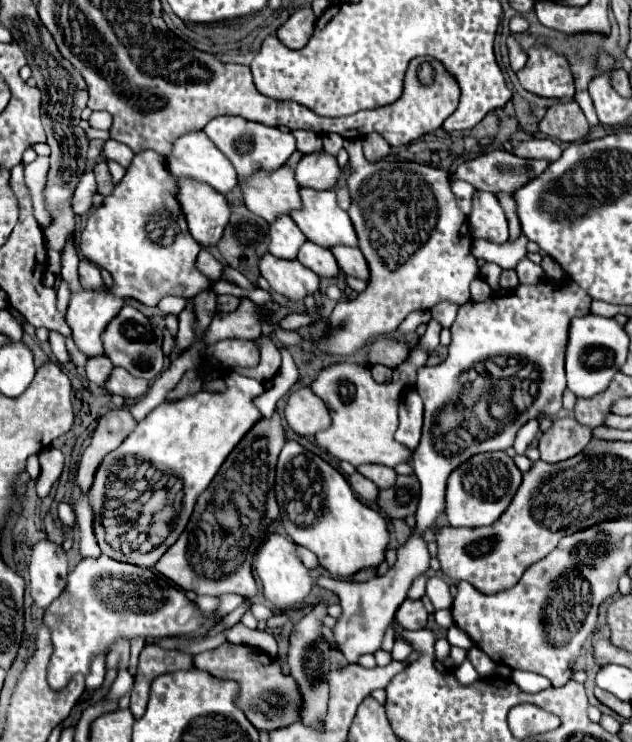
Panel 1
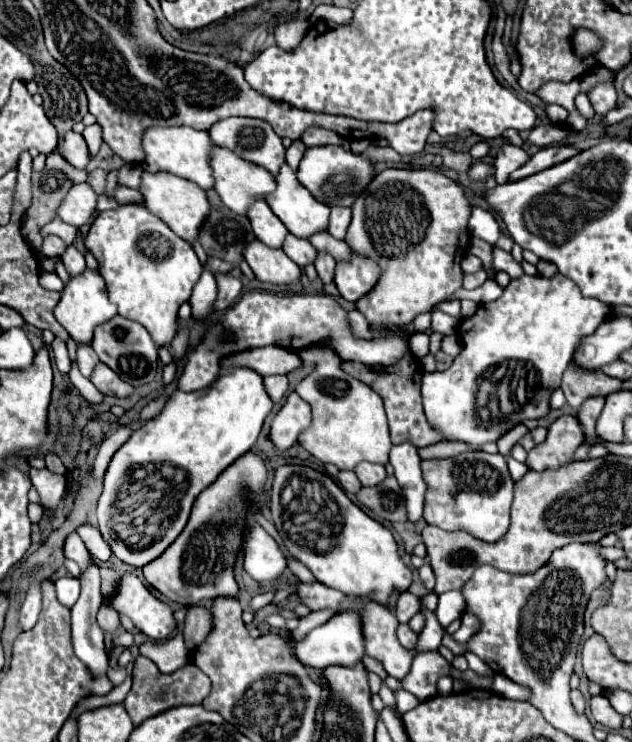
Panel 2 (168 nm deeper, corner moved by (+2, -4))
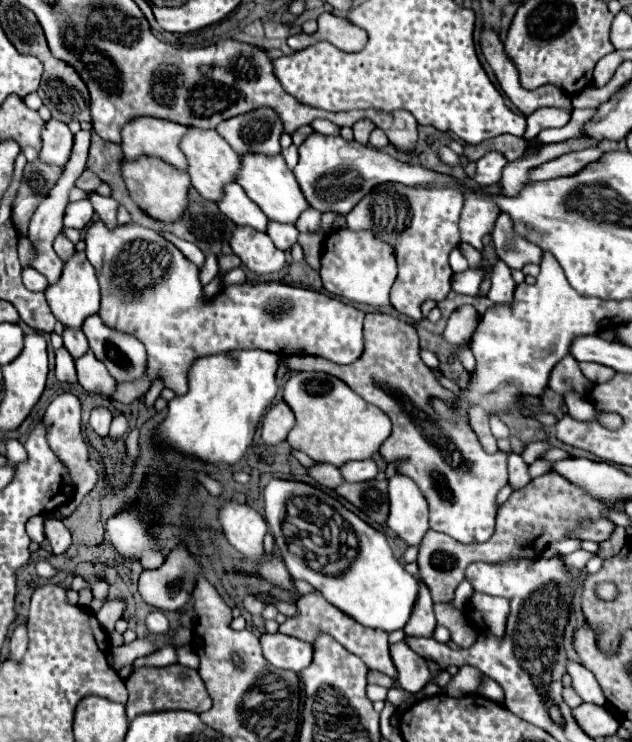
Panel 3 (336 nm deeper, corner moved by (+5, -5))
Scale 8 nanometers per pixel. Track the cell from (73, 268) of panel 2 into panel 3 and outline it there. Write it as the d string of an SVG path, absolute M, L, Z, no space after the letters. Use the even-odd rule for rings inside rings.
M60 232L60 234L56 236L56 240L54 240L54 252L56 252L62 260L68 260L68 256L72 256L74 250L76 250L74 244Z

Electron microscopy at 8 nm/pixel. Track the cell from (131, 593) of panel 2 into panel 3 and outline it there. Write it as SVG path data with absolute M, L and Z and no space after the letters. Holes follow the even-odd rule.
M160 610L150 612L150 614L148 614L148 618L146 618L146 624L148 624L148 630L150 630L152 634L166 634L166 632L168 632L168 628L170 628L168 618L166 618Z

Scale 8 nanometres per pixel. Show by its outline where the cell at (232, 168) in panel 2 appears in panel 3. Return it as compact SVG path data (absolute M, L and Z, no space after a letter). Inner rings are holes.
M188 126L188 132L184 140L180 142L180 150L184 152L188 160L188 176L192 186L198 190L200 196L206 200L218 200L220 198L220 188L228 182L234 180L238 168L240 168L240 156L230 148L230 144L216 132L216 130L202 130L196 126Z

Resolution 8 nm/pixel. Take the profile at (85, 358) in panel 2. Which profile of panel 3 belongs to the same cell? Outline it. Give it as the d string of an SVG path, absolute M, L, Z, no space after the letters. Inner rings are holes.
M64 326L62 338L64 338L64 346L72 354L72 358L80 358L80 356L84 356L84 352L88 352L88 340L82 330Z

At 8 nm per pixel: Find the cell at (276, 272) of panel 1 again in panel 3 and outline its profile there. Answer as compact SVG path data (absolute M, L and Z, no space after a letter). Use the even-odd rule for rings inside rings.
M238 226L232 232L230 246L234 254L256 274L280 272L286 264L284 252L280 252L266 232L254 230L250 226Z

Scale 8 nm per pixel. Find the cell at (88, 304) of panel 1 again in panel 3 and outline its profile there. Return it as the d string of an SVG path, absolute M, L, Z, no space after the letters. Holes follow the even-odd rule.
M74 252L72 258L68 258L64 262L64 268L62 268L58 282L48 284L44 294L46 294L46 300L48 300L50 310L56 316L56 320L60 320L64 326L70 326L70 328L82 328L82 322L90 314L96 314L100 308L100 286L96 280L96 272L94 272L92 264L88 262L86 254Z

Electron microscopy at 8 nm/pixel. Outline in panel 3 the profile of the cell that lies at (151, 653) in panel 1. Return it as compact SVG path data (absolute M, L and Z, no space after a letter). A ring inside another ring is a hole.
M172 664L166 668L136 668L130 678L126 680L126 688L130 692L128 704L126 704L126 714L128 720L136 718L138 714L148 714L148 712L160 712L160 710L190 710L190 712L206 712L212 706L212 700L204 688L204 682L198 674L198 670Z

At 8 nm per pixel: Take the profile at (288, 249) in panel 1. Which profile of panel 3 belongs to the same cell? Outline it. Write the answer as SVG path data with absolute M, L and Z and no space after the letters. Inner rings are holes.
M236 182L224 184L224 194L216 204L220 212L224 212L224 216L228 216L238 226L252 226L256 230L264 230L268 224L264 212L260 212L260 208L246 196L246 192Z

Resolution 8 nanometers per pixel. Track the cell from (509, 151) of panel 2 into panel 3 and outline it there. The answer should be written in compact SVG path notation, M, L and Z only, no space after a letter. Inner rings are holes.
M488 152L486 156L482 156L476 162L476 174L474 174L474 182L482 188L494 186L500 180L500 172L504 168L506 158L498 152Z

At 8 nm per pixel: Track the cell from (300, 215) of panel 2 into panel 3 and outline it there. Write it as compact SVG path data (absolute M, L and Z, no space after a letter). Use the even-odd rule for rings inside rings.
M244 154L240 156L240 172L236 174L236 182L244 188L248 198L260 206L260 210L270 218L270 220L280 220L286 224L294 224L298 220L300 212L308 208L308 202L304 200L300 186L296 184L296 178L292 170L288 170L282 154L276 156L260 156L260 154Z

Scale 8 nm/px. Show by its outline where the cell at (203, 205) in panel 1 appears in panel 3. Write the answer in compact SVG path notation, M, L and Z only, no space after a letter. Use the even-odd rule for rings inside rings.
M140 156L138 160L124 158L120 170L122 170L122 178L128 188L130 198L148 216L162 220L162 222L172 222L184 214L184 204L188 202L188 188L190 188L190 180L186 172L174 168L172 164L166 164L164 160L156 156Z

